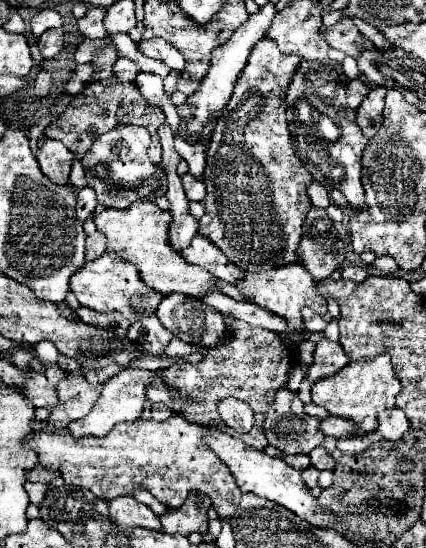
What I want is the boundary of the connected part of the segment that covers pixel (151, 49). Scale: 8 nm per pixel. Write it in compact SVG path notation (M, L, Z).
M149 39L149 41L139 41L139 49L141 53L145 53L147 57L153 57L153 59L159 59L163 61L169 69L175 69L175 71L183 71L185 69L185 61L183 61L183 55L167 41L163 39Z

